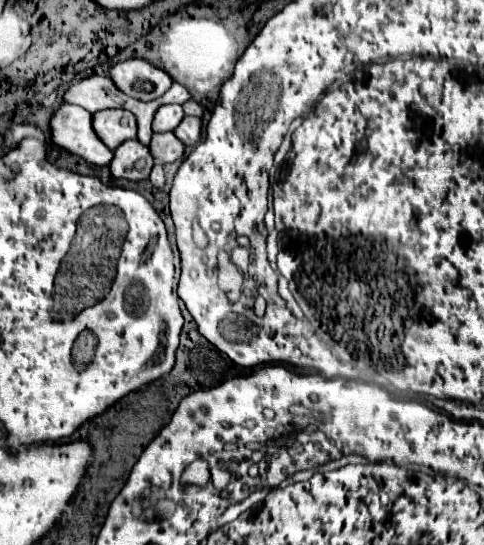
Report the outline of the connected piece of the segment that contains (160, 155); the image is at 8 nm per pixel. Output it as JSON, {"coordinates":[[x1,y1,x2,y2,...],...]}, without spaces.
{"coordinates":[[164,132,164,134,152,134,152,142,148,144,152,156,156,162,174,162,178,158,182,158,184,154,184,144,172,134,172,132]]}

